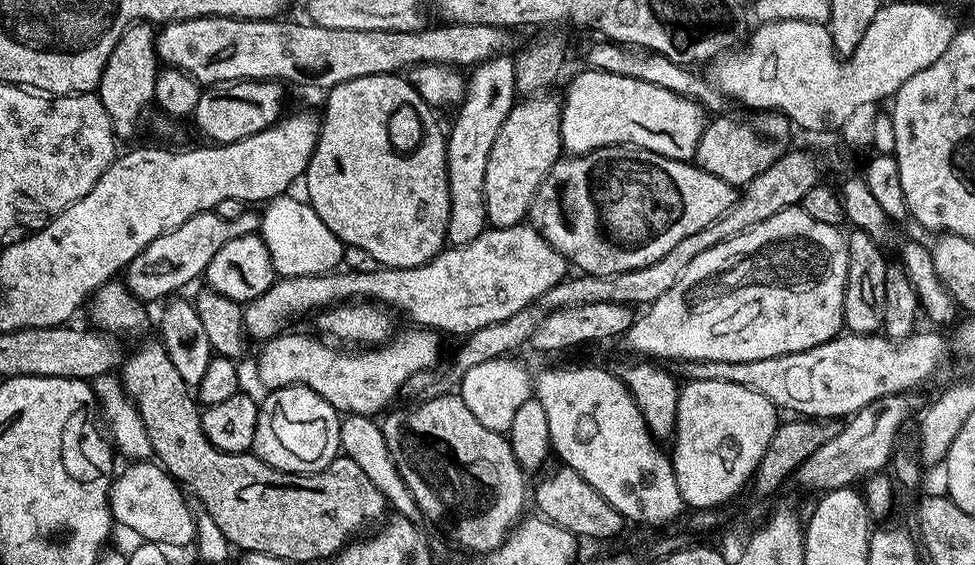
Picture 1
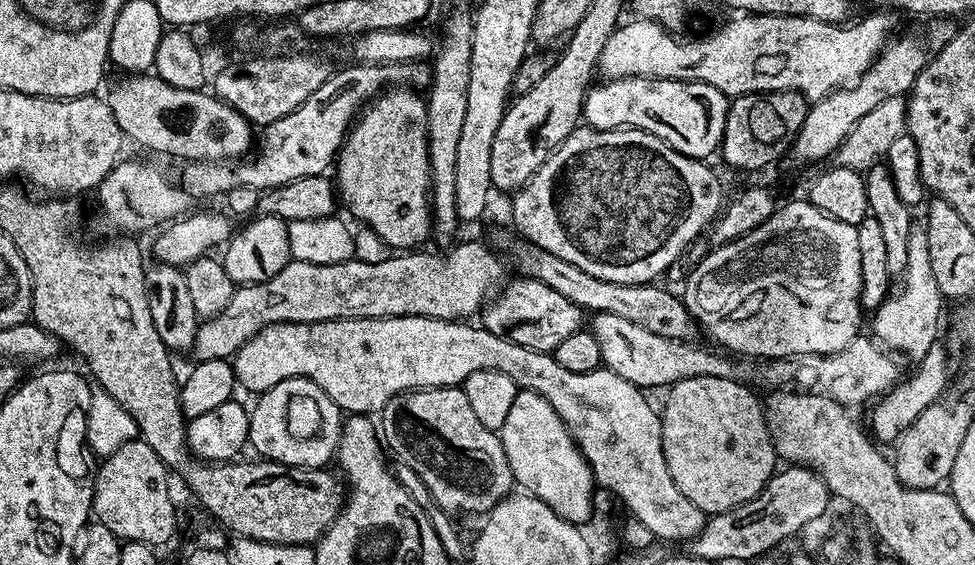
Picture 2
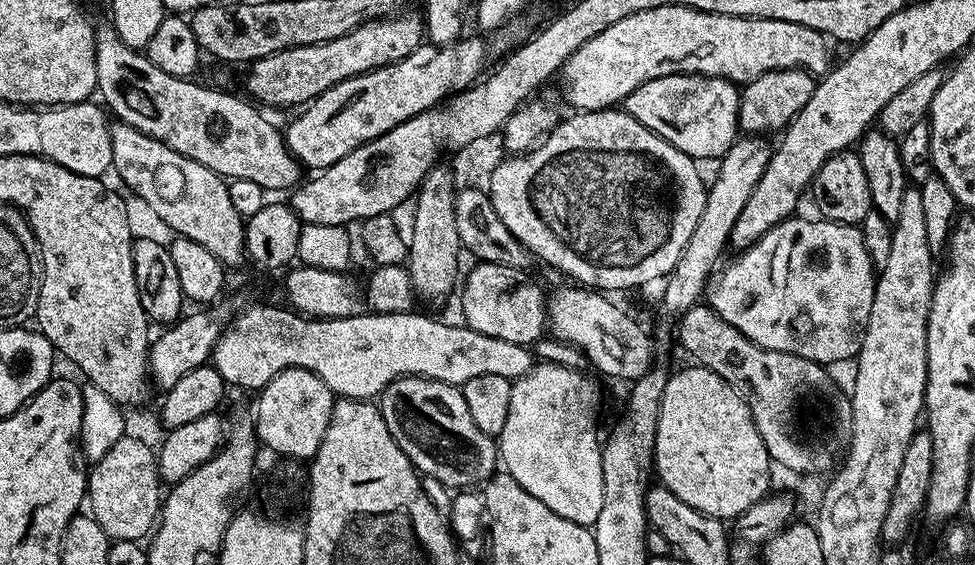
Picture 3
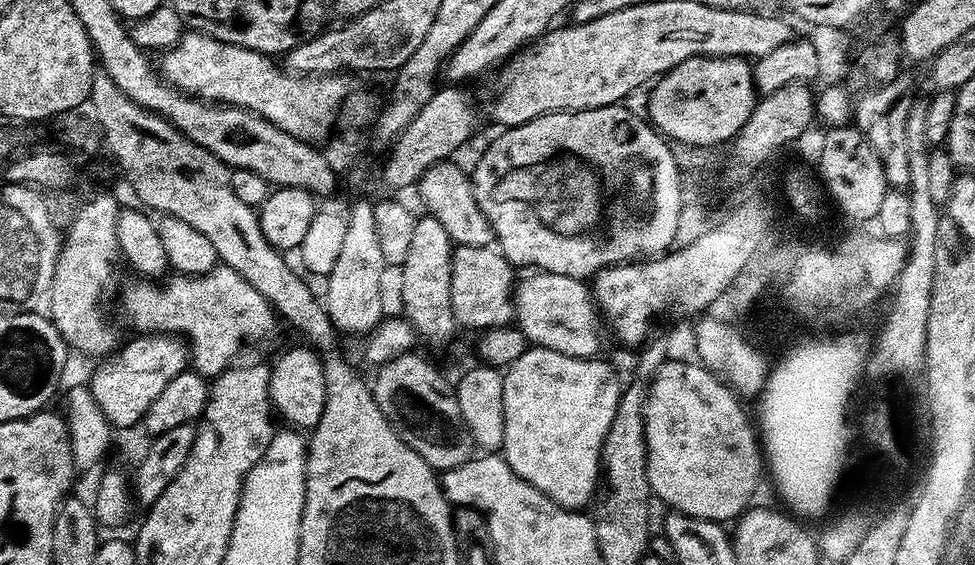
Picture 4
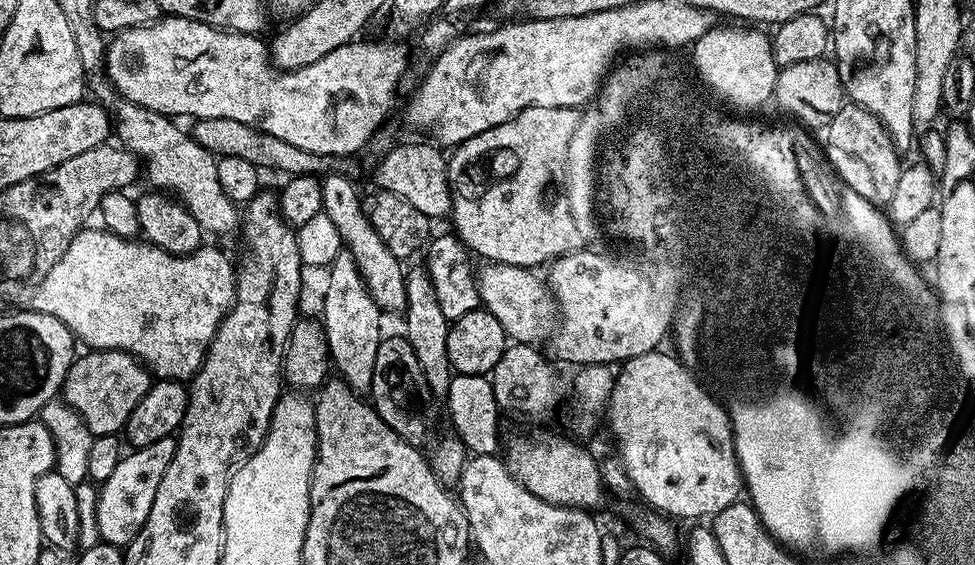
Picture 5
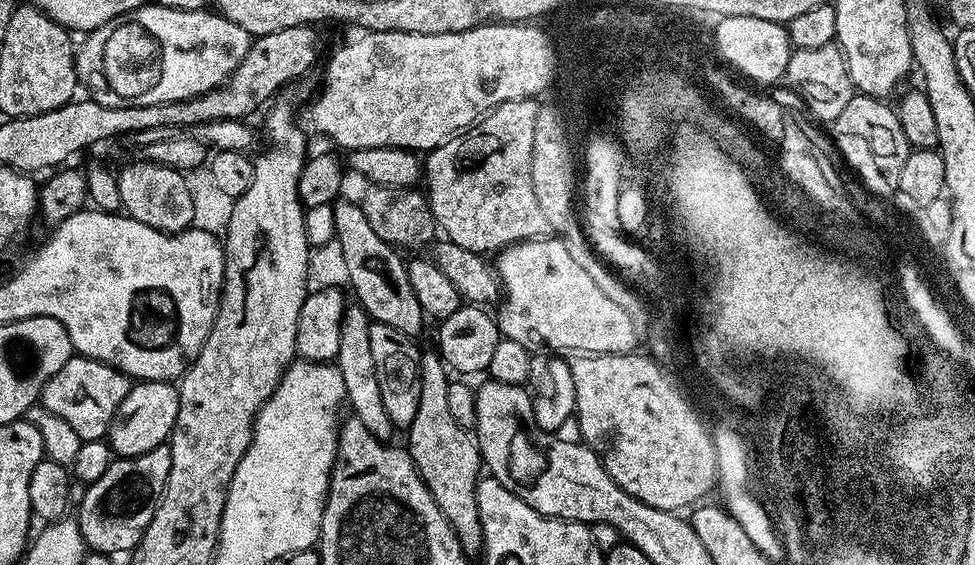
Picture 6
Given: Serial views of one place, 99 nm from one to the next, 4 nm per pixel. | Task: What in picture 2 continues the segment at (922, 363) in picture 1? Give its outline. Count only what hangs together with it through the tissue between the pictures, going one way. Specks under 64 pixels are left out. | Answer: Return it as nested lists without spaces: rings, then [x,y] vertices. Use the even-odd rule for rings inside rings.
[[[598,312],[591,319],[590,331],[601,350],[603,367],[626,378],[626,382],[638,385],[641,390],[664,390],[686,378],[713,376],[741,382],[757,380],[766,390],[788,390],[795,386],[800,390],[825,393],[839,404],[853,406],[852,404],[867,405],[883,396],[902,376],[899,364],[901,361],[868,334],[855,336],[850,346],[829,356],[778,356],[763,362],[745,362],[740,358],[732,359],[726,354],[718,356],[706,348],[699,348],[696,342],[662,338],[662,334],[642,330],[642,326],[634,326],[634,322],[618,318],[618,314]]]

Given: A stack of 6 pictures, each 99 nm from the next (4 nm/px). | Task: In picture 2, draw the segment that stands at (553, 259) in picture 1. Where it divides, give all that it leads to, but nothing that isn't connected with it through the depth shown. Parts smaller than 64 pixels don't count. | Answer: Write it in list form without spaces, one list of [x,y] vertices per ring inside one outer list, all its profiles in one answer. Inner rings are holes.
[[[468,240],[465,244],[455,244],[453,243],[447,250],[436,250],[440,252],[404,250],[399,254],[390,254],[386,262],[362,262],[353,258],[335,262],[334,265],[315,265],[314,262],[291,259],[282,271],[274,274],[274,278],[266,282],[237,287],[230,302],[226,302],[226,310],[222,310],[216,316],[207,317],[197,327],[196,337],[190,349],[191,355],[196,355],[197,361],[228,360],[235,356],[236,351],[246,342],[250,342],[254,334],[258,334],[266,326],[290,322],[313,324],[327,320],[361,320],[395,316],[425,316],[460,322],[465,318],[472,318],[475,312],[477,315],[483,309],[486,301],[493,295],[494,289],[505,279],[504,264],[487,243],[484,245],[476,240]]]

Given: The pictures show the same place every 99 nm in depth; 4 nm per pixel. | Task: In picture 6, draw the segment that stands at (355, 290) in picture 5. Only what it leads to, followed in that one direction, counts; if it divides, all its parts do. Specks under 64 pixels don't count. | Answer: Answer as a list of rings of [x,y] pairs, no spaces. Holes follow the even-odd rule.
[[[352,302],[345,307],[342,318],[342,342],[338,345],[338,354],[334,363],[342,374],[347,407],[352,407],[351,411],[358,418],[358,422],[362,422],[362,426],[366,426],[366,430],[370,430],[370,434],[374,434],[374,438],[388,442],[393,439],[394,425],[390,420],[390,414],[386,414],[386,405],[382,403],[382,390],[378,390],[378,374],[374,370],[374,357],[370,351],[370,326],[372,323],[373,321],[369,320],[368,315],[364,313],[359,304]]]

